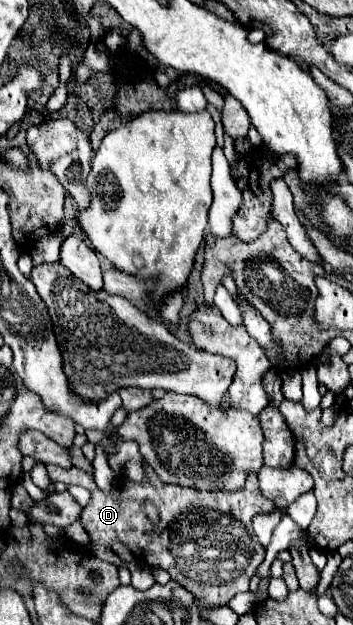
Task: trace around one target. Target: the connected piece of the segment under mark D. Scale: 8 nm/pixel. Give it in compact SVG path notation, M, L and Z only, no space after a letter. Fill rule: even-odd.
M52 464L46 468L50 480L78 484L92 494L88 508L82 512L82 526L92 544L112 546L114 542L122 542L136 560L164 568L172 580L178 580L186 590L190 590L204 608L226 606L230 598L250 590L250 578L264 560L264 546L252 530L252 518L276 510L274 502L258 492L256 474L250 474L246 488L238 492L200 492L176 484L162 484L158 474L144 464L144 480L132 482L126 476L120 476L112 492L102 492L94 484L94 476L80 468L64 470ZM146 500L152 500L158 506L158 526L132 520L132 508L138 508ZM170 536L174 536L174 542Z

